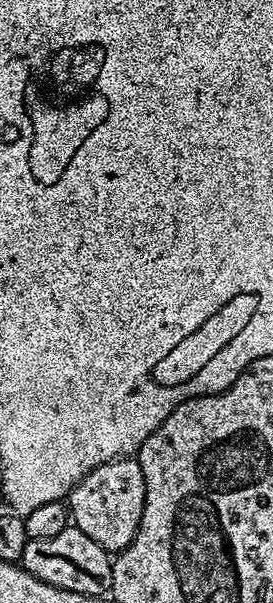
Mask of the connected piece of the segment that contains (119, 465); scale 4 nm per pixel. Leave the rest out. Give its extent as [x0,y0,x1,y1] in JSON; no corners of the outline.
[66,458,146,553]

